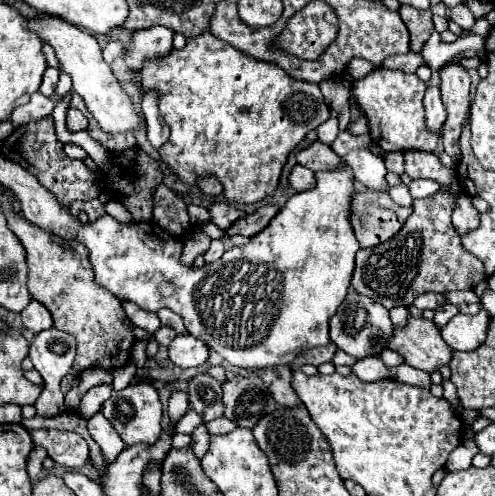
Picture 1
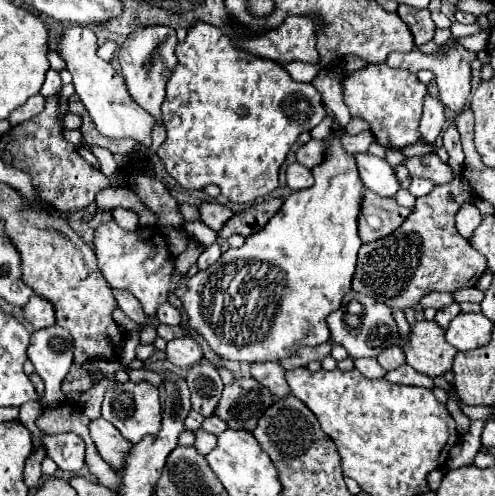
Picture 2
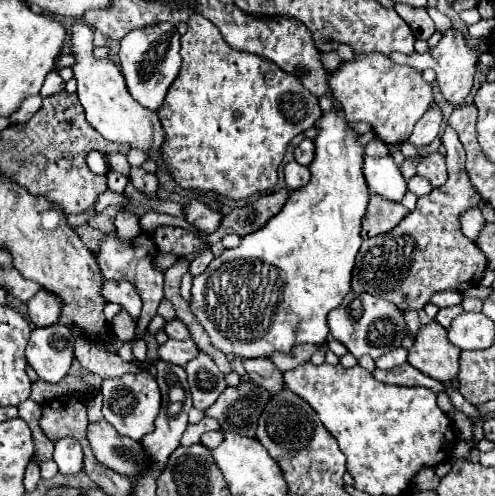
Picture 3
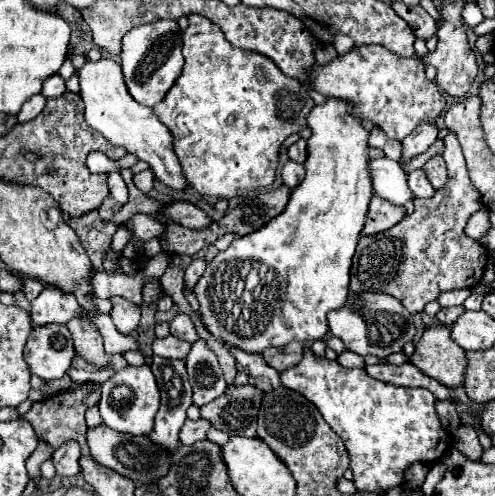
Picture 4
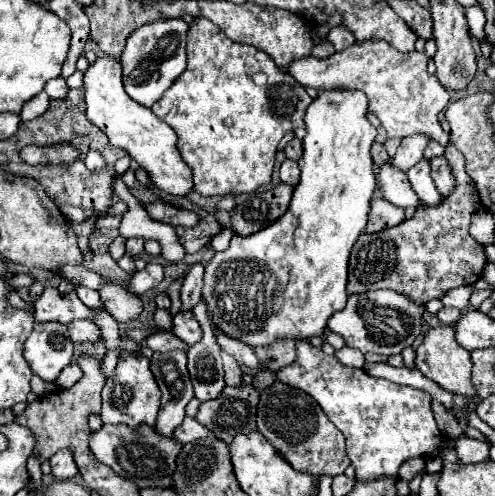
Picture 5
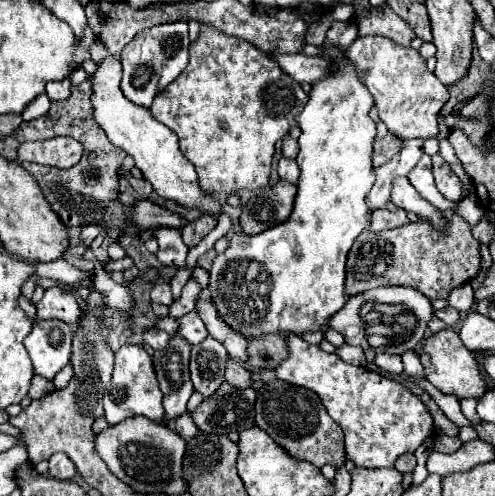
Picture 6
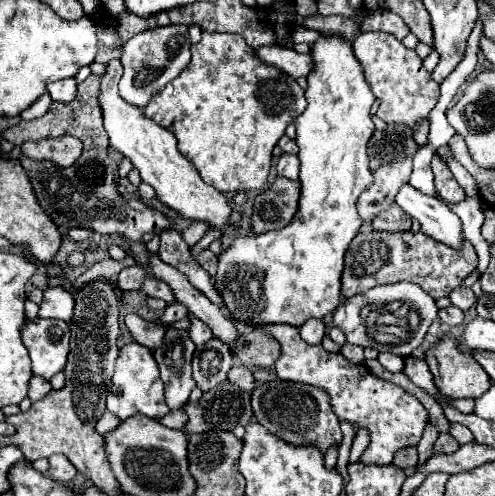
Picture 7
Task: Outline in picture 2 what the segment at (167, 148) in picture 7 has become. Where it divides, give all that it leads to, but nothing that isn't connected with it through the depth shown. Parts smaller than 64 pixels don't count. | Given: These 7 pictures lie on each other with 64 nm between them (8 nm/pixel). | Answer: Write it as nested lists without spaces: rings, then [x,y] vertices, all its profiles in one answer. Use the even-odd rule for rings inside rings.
[[[70,26],[58,36],[56,52],[66,62],[66,70],[74,76],[74,88],[80,96],[82,104],[86,106],[88,114],[92,116],[98,132],[108,138],[134,138],[138,144],[150,144],[150,130],[152,130],[152,116],[148,116],[128,94],[126,82],[122,76],[116,74],[110,62],[104,62],[98,54],[96,34],[90,28]]]

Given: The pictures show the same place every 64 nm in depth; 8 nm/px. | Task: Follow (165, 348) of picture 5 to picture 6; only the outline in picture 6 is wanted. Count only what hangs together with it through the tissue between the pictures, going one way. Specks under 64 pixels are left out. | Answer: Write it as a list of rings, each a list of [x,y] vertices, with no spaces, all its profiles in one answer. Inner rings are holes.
[[[146,330],[144,344],[148,344],[154,350],[164,350],[170,344],[170,334],[162,332],[162,330]]]

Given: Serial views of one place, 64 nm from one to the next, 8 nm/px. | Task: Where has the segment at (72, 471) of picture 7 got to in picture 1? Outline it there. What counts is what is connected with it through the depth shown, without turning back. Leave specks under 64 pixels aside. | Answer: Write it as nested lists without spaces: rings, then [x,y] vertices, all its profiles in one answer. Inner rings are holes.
[[[32,430],[30,434],[34,444],[44,446],[48,456],[68,470],[78,470],[88,462],[88,444],[80,434],[62,430]]]

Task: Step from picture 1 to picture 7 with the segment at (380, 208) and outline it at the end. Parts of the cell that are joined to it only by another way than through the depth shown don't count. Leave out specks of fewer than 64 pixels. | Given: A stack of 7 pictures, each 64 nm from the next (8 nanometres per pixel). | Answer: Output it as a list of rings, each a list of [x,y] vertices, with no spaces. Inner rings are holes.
[[[392,204],[388,210],[380,212],[372,220],[374,230],[388,230],[388,232],[398,232],[398,230],[408,230],[412,226],[412,220],[406,212],[402,212],[400,206]]]

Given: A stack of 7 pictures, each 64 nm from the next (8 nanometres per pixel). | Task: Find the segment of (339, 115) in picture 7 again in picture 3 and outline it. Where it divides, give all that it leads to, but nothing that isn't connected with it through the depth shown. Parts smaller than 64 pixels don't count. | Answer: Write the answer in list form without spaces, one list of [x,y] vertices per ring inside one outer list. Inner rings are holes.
[[[336,110],[324,112],[322,118],[316,122],[316,126],[320,128],[320,132],[314,138],[314,144],[316,144],[316,160],[312,160],[312,164],[308,166],[310,172],[312,172],[310,184],[306,184],[304,188],[298,188],[298,190],[290,192],[290,198],[284,204],[284,208],[272,220],[268,220],[268,224],[264,228],[260,228],[260,232],[244,236],[238,248],[224,250],[220,256],[216,256],[210,262],[210,266],[206,268],[204,274],[200,274],[200,276],[196,276],[192,280],[190,310],[196,316],[196,320],[202,324],[202,328],[206,330],[206,334],[210,336],[212,346],[218,348],[220,352],[224,352],[230,358],[270,358],[274,352],[284,352],[284,354],[286,352],[292,352],[292,348],[298,346],[298,344],[318,344],[318,346],[324,344],[326,338],[328,338],[326,316],[328,316],[330,310],[338,308],[342,304],[344,296],[350,292],[350,278],[352,278],[352,270],[354,270],[354,260],[356,260],[356,254],[358,254],[360,244],[362,244],[362,238],[360,238],[360,220],[362,220],[362,216],[366,212],[366,204],[368,204],[368,196],[370,196],[370,190],[366,186],[362,168],[360,168],[362,156],[364,156],[364,148],[356,142],[358,134],[350,130],[350,126],[348,126],[348,122],[346,122],[346,118],[344,118],[342,112],[336,112]]]

